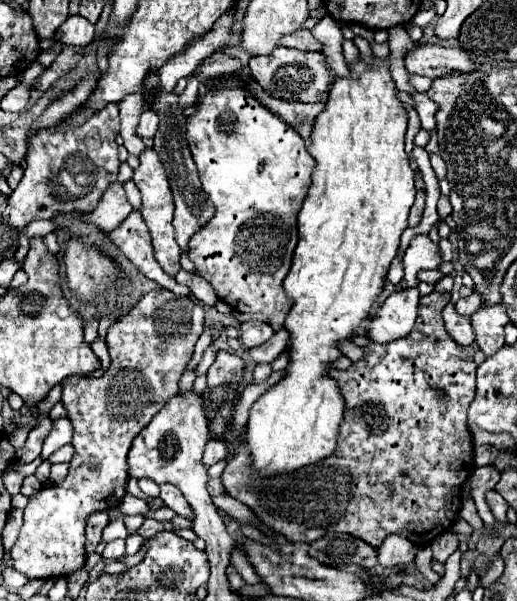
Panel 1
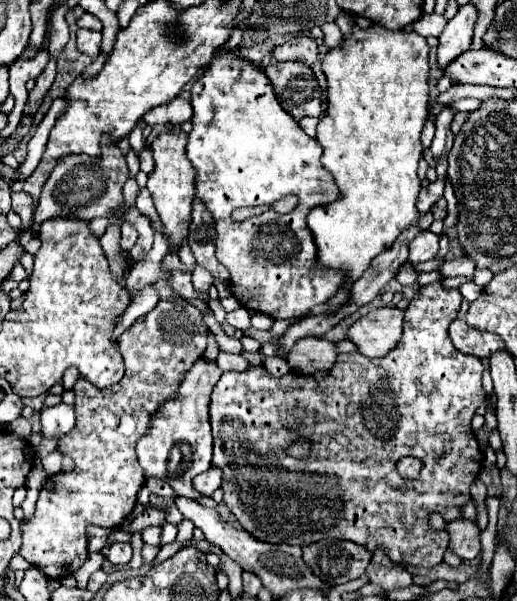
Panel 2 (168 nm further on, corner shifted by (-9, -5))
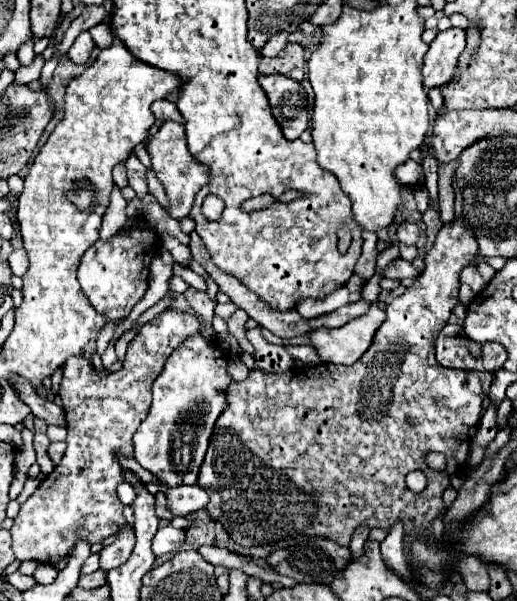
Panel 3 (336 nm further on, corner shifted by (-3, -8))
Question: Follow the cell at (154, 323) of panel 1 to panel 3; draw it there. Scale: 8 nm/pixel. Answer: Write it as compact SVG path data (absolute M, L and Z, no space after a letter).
M173 310L175 326L171 340L159 340L161 326L153 328L155 342L149 346L141 332L129 342L123 366L107 376L93 370L87 360L69 358L63 368L59 396L67 418L67 450L55 470L45 476L39 488L21 504L19 516L11 528L13 552L17 560L35 560L53 564L73 554L79 540L89 544L103 542L125 526L123 504L117 496L117 486L125 482L125 468L117 456L133 458L133 434L147 416L151 404L151 386L163 372L167 356L189 336L199 332L199 320L193 314Z

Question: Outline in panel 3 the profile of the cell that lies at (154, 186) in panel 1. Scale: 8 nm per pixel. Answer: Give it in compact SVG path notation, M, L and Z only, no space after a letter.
M165 122L159 128L159 132L147 142L147 152L151 156L153 170L157 172L157 178L165 188L165 194L169 200L169 208L167 208L169 216L175 220L183 220L185 216L189 216L189 210L193 206L193 196L205 186L205 180L209 174L207 168L197 164L189 154L185 144L185 130L177 122Z

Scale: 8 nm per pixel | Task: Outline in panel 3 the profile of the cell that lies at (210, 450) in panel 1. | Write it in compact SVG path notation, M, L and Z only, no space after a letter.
M199 484L177 486L177 488L167 490L167 500L169 500L169 508L175 516L185 516L189 512L205 508L209 502L209 494Z

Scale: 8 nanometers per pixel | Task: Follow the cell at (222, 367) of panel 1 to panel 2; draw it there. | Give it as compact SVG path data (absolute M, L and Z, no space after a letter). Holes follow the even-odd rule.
M441 281L429 283L425 287L419 289L419 293L409 301L407 309L405 309L405 321L403 321L403 337L399 339L399 343L395 345L395 349L391 349L391 353L387 357L381 359L367 359L361 353L345 353L339 355L335 365L331 367L331 371L327 373L325 379L317 381L311 375L303 375L303 373L287 373L285 377L277 379L273 377L265 367L249 367L249 371L227 371L221 375L221 379L217 381L213 395L211 395L211 427L213 427L213 465L217 469L223 469L223 501L225 505L231 509L231 513L237 517L237 521L241 523L241 527L251 533L255 539L265 541L265 543L287 543L287 545L311 545L315 541L333 537L333 539L347 539L347 541L355 541L357 545L367 547L369 551L375 551L377 547L383 547L387 557L393 563L399 565L415 565L415 567L435 567L437 563L443 561L443 553L449 547L449 533L445 529L435 531L429 527L429 515L431 513L441 513L445 523L459 519L461 517L461 505L465 505L471 495L461 495L461 491L469 491L469 485L477 479L477 475L481 473L483 467L483 451L481 445L475 437L475 433L471 431L471 417L475 415L477 407L485 401L485 391L481 385L481 375L483 375L483 365L481 361L477 361L471 355L459 353L449 335L447 329L451 325L451 321L457 317L459 307L461 307L461 293L459 289L445 289ZM295 437L307 437L307 441L313 443L310 458L328 458L331 457L329 463L325 463L323 471L325 473L309 473L309 471L289 471L283 469L285 459L289 459L283 449L287 449L287 445L291 445L291 441L295 441ZM401 457L417 457L423 461L423 469L421 475L415 481L403 479L395 465Z

